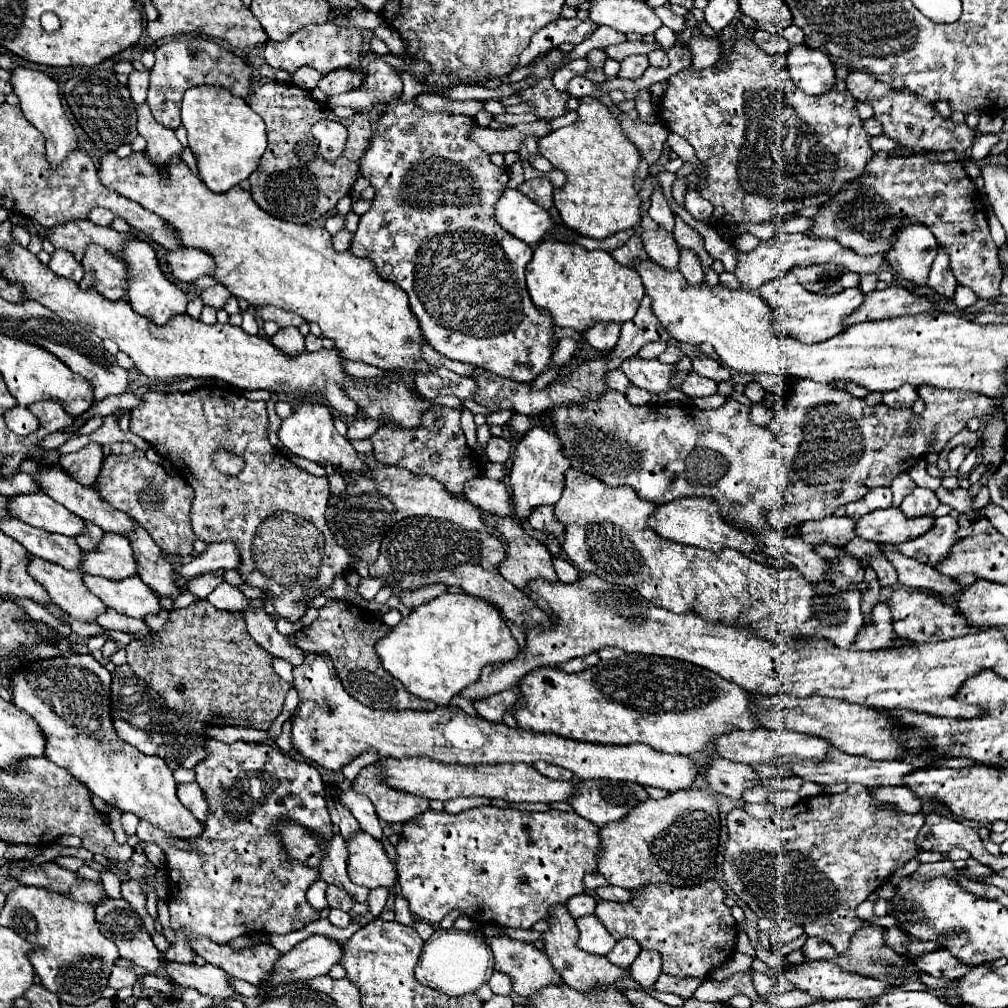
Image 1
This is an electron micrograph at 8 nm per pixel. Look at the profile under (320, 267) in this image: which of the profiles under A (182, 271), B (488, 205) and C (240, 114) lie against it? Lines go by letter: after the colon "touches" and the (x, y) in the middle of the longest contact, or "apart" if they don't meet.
A: touches (207, 253)
B: touches (397, 287)
C: touches (213, 190)

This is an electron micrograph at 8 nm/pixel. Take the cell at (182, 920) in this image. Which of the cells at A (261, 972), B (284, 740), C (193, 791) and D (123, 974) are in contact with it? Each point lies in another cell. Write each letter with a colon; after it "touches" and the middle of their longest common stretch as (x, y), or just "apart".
A: touches (204, 936)
B: touches (279, 748)
C: touches (204, 798)
D: apart

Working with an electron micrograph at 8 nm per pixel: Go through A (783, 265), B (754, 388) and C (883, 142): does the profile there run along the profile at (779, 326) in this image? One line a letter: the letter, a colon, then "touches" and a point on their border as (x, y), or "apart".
A: touches (772, 279)
B: apart
C: apart

